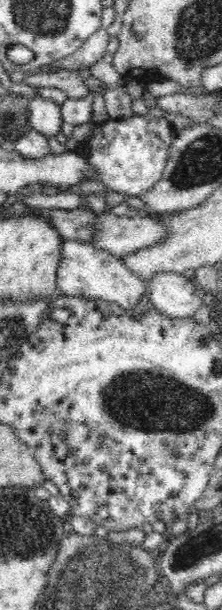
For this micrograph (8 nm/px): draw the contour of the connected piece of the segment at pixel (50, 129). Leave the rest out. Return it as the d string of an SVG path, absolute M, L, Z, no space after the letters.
M39 95L33 96L27 102L28 122L33 130L45 135L55 136L60 132L62 120L62 108L55 102L42 98Z

